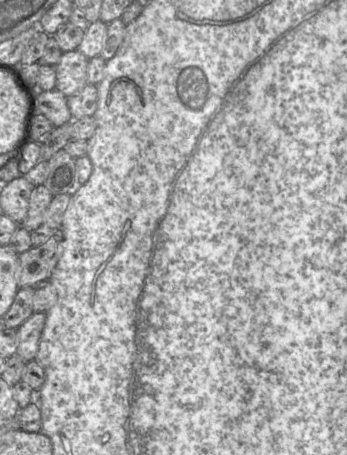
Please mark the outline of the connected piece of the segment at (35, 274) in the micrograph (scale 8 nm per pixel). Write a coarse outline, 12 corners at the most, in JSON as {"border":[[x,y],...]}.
{"border":[[61,227],[18,256],[18,289],[49,280],[63,241]]}

